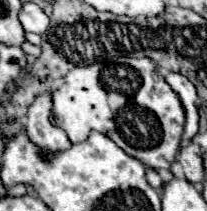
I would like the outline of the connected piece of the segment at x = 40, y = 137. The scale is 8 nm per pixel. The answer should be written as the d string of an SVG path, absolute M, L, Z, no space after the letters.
M45 91L35 97L35 101L29 107L29 119L25 121L27 135L37 143L43 153L53 153L53 151L63 151L69 149L69 137L61 127L55 127L51 123L51 113L53 113L53 93Z

